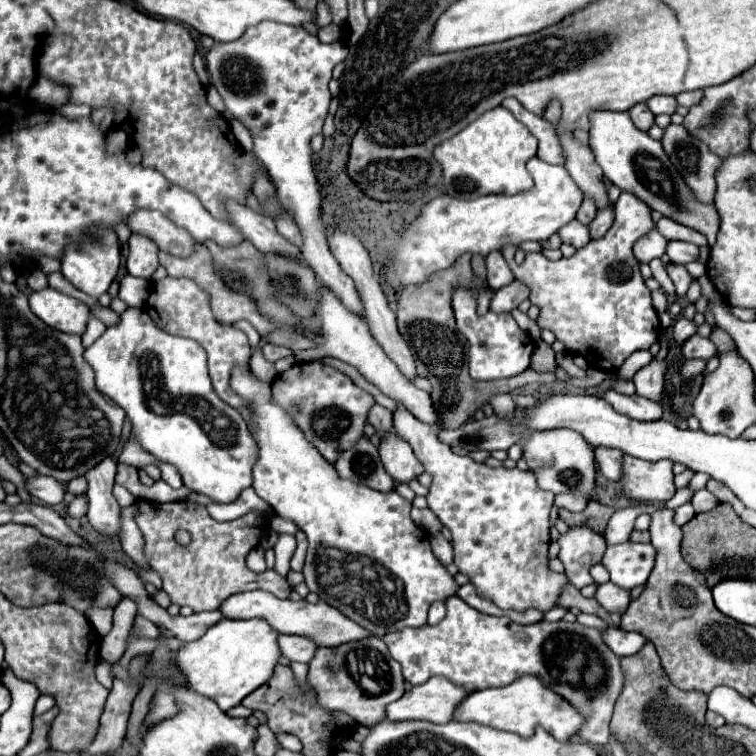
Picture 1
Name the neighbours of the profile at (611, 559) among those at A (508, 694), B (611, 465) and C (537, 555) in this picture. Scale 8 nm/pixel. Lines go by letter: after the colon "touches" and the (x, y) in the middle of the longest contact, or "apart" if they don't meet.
A: apart
B: apart
C: apart

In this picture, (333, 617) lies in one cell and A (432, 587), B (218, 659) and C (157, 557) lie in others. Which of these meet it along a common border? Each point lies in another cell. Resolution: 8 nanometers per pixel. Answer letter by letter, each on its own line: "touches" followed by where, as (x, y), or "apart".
A: touches (347, 616)
B: touches (254, 618)
C: touches (252, 590)

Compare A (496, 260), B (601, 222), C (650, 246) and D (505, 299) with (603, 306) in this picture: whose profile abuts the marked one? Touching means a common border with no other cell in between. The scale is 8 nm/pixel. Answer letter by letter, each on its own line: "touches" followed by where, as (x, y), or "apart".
A: touches (508, 265)
B: touches (609, 227)
C: touches (636, 241)
D: touches (525, 286)

